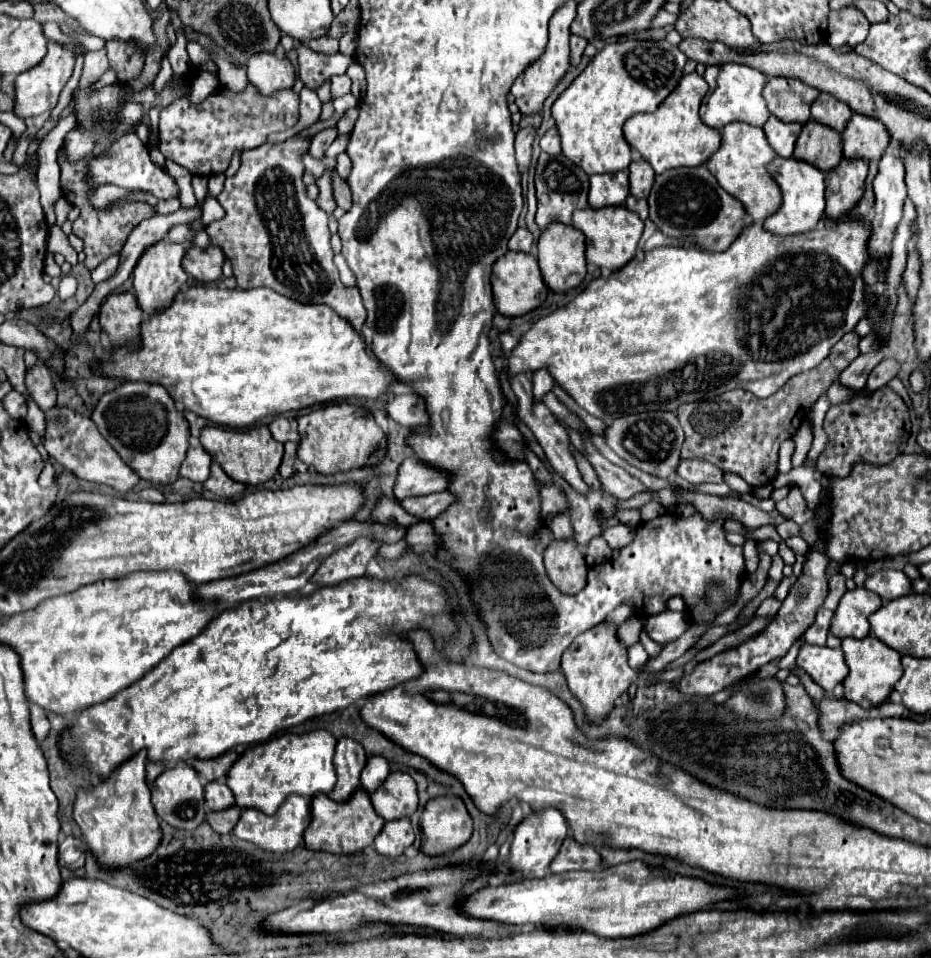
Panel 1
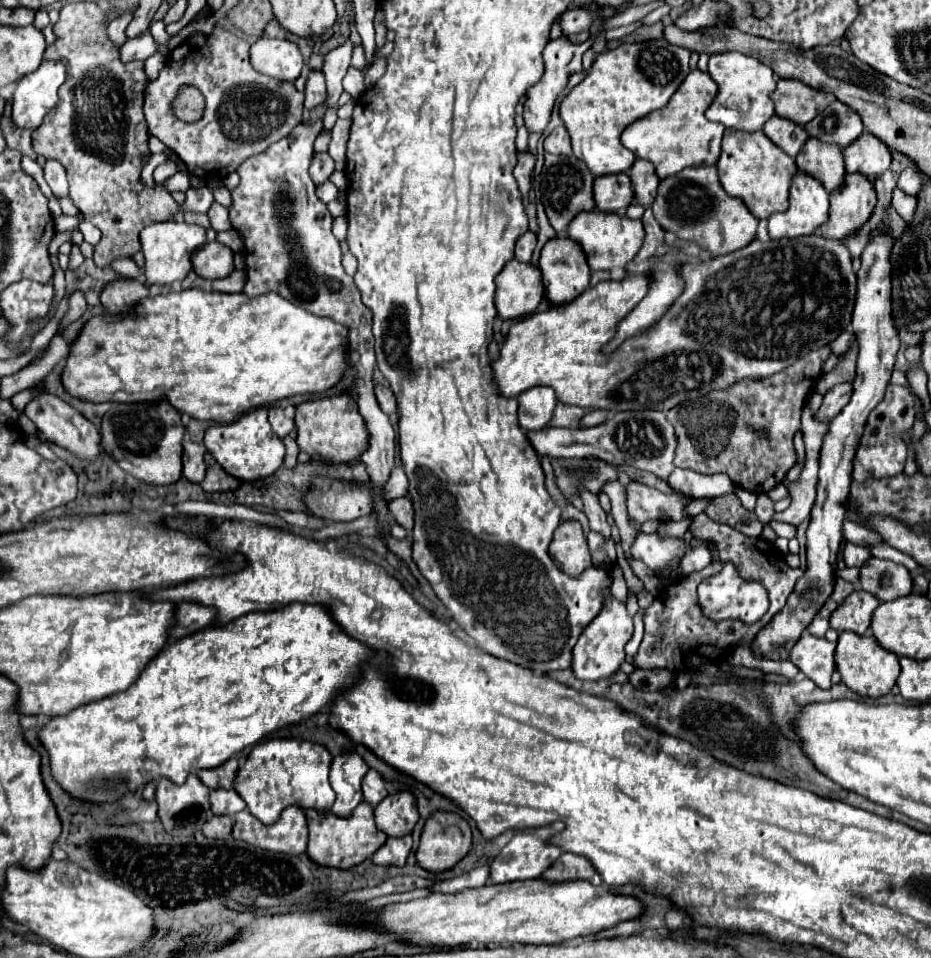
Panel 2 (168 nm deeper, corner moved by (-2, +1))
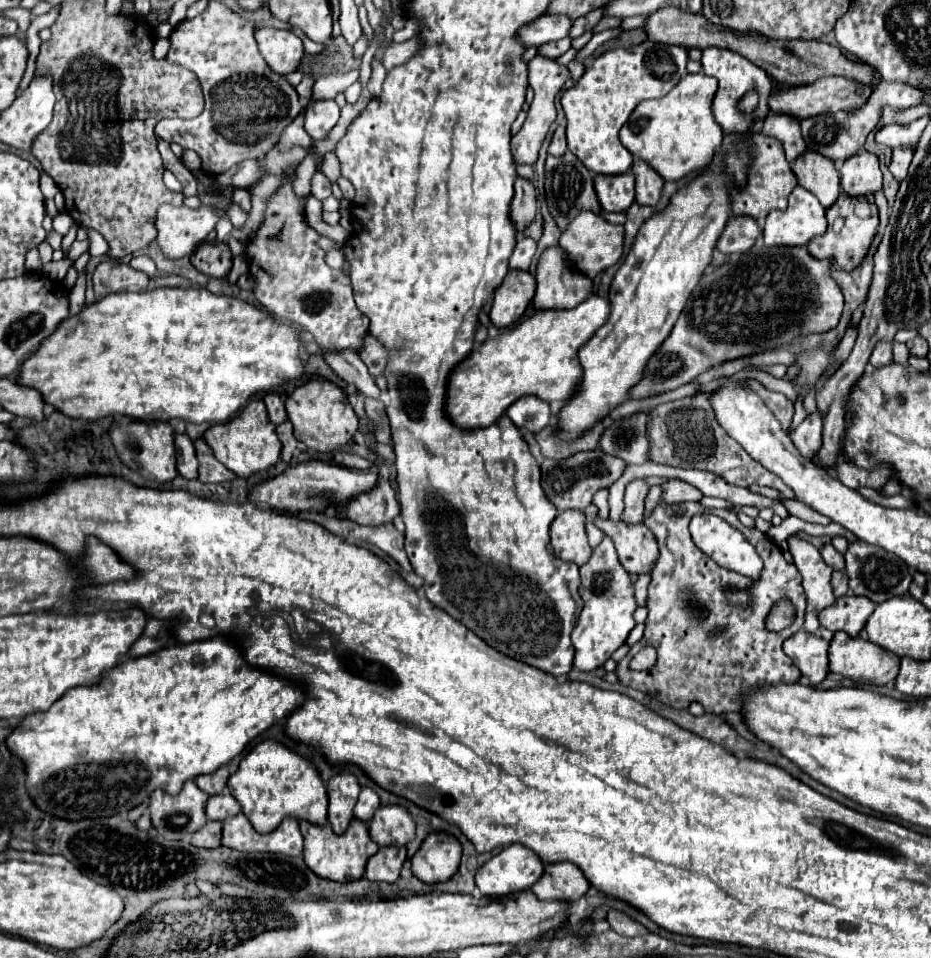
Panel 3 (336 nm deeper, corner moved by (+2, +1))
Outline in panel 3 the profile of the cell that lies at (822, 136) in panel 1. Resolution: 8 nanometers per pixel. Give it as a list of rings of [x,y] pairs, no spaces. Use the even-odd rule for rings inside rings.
[[[807,150],[793,162],[793,172],[803,188],[807,188],[811,194],[819,198],[819,202],[829,208],[839,192],[839,172],[833,160],[823,158],[823,154]]]

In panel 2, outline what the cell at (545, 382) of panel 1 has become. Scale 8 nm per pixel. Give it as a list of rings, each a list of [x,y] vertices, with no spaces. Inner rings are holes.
[[[545,386],[525,390],[517,398],[517,402],[519,402],[519,424],[525,432],[543,430],[549,424],[553,408],[557,404],[555,392]]]

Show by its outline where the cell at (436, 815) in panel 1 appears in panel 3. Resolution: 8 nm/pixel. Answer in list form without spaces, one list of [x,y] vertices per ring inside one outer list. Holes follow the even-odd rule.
[[[431,832],[411,858],[413,876],[429,884],[449,880],[459,868],[461,850],[461,842],[455,836],[447,832]]]

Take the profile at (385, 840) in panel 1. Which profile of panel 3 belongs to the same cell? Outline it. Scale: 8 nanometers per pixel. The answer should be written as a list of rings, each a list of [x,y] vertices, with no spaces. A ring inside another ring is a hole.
[[[383,846],[367,862],[365,878],[373,882],[395,882],[399,878],[401,866],[407,858],[405,846]]]

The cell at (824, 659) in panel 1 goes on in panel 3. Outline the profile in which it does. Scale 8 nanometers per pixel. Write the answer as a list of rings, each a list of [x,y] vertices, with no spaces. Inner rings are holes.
[[[803,630],[783,642],[785,654],[813,686],[819,686],[827,678],[827,646],[829,642]]]

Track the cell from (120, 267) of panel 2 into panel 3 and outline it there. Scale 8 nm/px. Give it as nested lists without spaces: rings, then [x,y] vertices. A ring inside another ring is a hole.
[[[135,256],[135,258],[131,258],[129,266],[133,266],[135,270],[145,272],[149,278],[151,278],[151,276],[157,272],[157,270],[155,270],[155,262],[153,262],[149,256]]]

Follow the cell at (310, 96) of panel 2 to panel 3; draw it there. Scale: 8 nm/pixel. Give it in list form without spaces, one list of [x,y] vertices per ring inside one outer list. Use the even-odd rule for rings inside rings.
[[[311,100],[305,106],[305,130],[313,140],[323,140],[339,120],[335,100]]]

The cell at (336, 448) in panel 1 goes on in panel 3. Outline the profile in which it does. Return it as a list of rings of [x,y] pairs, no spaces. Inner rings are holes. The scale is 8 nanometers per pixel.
[[[311,380],[299,388],[295,388],[285,400],[287,418],[293,424],[294,435],[309,450],[319,454],[329,454],[343,448],[359,428],[359,418],[353,412],[347,394],[331,382]]]

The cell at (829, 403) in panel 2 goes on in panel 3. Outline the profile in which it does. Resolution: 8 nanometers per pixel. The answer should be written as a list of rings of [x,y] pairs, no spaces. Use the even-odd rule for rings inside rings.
[[[817,410],[809,414],[791,434],[793,444],[805,458],[811,458],[821,448],[821,430],[823,430],[823,418],[821,412]]]

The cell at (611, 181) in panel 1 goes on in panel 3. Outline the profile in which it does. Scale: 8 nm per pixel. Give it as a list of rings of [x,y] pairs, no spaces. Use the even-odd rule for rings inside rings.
[[[615,174],[595,176],[595,190],[603,212],[625,212],[635,200],[635,178],[633,174]]]

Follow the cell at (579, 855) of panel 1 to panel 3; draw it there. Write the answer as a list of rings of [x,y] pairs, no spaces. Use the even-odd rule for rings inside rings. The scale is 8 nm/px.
[[[573,862],[547,864],[543,876],[531,888],[541,900],[567,900],[575,902],[589,890],[587,878]]]

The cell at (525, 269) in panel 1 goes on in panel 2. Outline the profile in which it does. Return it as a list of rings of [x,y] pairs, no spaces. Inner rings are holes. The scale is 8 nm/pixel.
[[[509,260],[497,276],[495,306],[503,320],[515,320],[533,314],[543,294],[545,286],[541,280],[541,270],[533,264]]]

